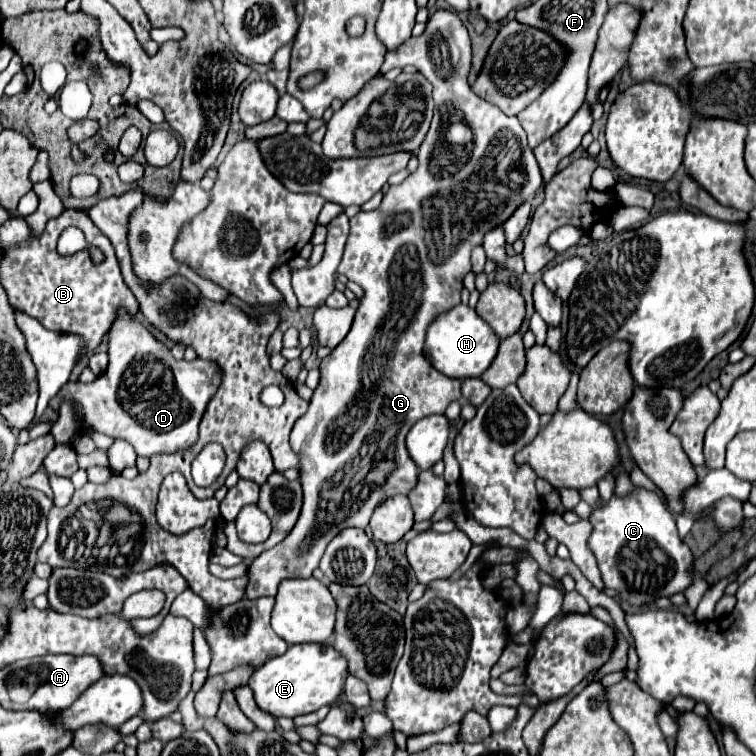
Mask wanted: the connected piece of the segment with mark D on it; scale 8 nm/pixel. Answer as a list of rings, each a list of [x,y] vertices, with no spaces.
[[[124,307],[116,309],[114,323],[108,331],[108,357],[112,357],[112,363],[108,363],[106,371],[94,383],[66,383],[50,405],[58,409],[62,399],[72,399],[80,409],[84,427],[126,439],[144,457],[192,447],[198,439],[198,425],[206,405],[222,381],[218,363],[200,357],[194,361],[174,359],[170,349]]]

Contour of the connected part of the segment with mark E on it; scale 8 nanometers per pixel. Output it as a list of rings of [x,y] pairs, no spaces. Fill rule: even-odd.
[[[300,643],[256,669],[248,681],[260,709],[274,717],[296,717],[332,705],[344,691],[348,661],[330,643]]]

